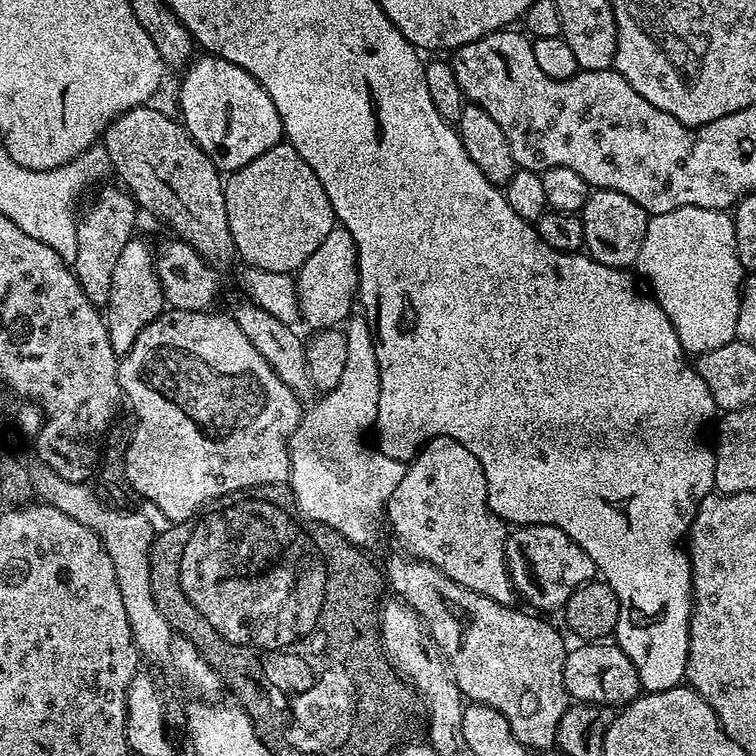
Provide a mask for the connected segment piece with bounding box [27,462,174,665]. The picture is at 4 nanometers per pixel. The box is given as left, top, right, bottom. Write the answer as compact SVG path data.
M41 462L29 463L27 469L37 501L54 506L54 510L62 510L62 514L69 518L83 520L84 524L92 525L92 528L96 528L104 540L107 540L108 551L112 553L114 562L114 574L118 578L118 590L122 590L122 602L126 605L126 618L130 618L130 630L136 643L136 651L145 661L153 660L156 664L167 665L172 658L174 629L166 622L158 599L149 593L151 582L144 552L149 533L144 520L141 520L140 516L121 515L120 512L110 512L107 508L102 508L84 488L57 480Z

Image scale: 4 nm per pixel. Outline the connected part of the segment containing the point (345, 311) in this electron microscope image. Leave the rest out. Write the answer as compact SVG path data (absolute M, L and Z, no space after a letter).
M334 227L326 239L295 273L296 297L300 307L300 320L309 324L309 329L334 328L343 325L353 315L354 305L360 291L360 275L356 265L354 238L345 228Z

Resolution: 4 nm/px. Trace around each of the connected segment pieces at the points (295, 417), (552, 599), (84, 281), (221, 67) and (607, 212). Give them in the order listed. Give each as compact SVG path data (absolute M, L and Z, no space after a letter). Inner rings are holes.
M175 310L165 311L154 322L150 322L138 338L134 338L134 346L125 356L118 360L118 382L121 390L129 398L129 405L135 412L139 412L138 422L134 425L135 439L129 444L131 456L128 456L129 476L132 483L140 488L144 495L151 496L153 501L160 504L164 513L170 516L181 517L192 513L200 501L210 496L220 495L220 492L227 492L228 489L239 488L240 485L257 484L267 481L270 484L282 484L289 479L291 474L291 459L288 457L288 439L292 437L302 415L302 400L286 386L279 378L270 364L250 344L246 334L239 329L231 315L211 316L211 311L202 312L178 312Z
M521 524L513 527L506 538L508 573L515 595L520 596L532 610L541 613L563 609L564 603L582 585L597 579L598 573L590 554L578 546L558 526L549 524Z
M123 187L104 188L92 200L92 205L80 212L76 222L78 250L70 267L76 273L76 281L82 286L82 294L90 298L97 306L107 305L110 298L110 282L114 278L114 266L118 263L118 254L122 246L134 239L132 227L136 224L138 205L132 194Z
M200 54L184 74L178 89L179 119L221 173L237 172L246 162L254 162L258 154L266 154L281 143L284 127L270 94L242 66L234 66L220 56Z
M605 188L593 191L588 201L584 204L583 212L579 213L580 221L584 227L584 248L592 259L602 262L602 266L614 266L625 270L631 269L638 258L638 250L642 250L642 238L646 238L646 226L650 214L634 202L626 194L618 194L618 190L606 190Z

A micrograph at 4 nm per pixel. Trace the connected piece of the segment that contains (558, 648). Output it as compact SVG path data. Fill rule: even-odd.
M450 580L452 590L446 590L446 609L450 610L458 626L458 640L464 648L460 652L460 677L456 684L471 703L493 706L508 723L518 741L530 750L542 750L556 744L558 722L567 710L570 697L565 688L565 658L568 653L561 634L539 615L516 610L514 606L494 602L468 587Z

